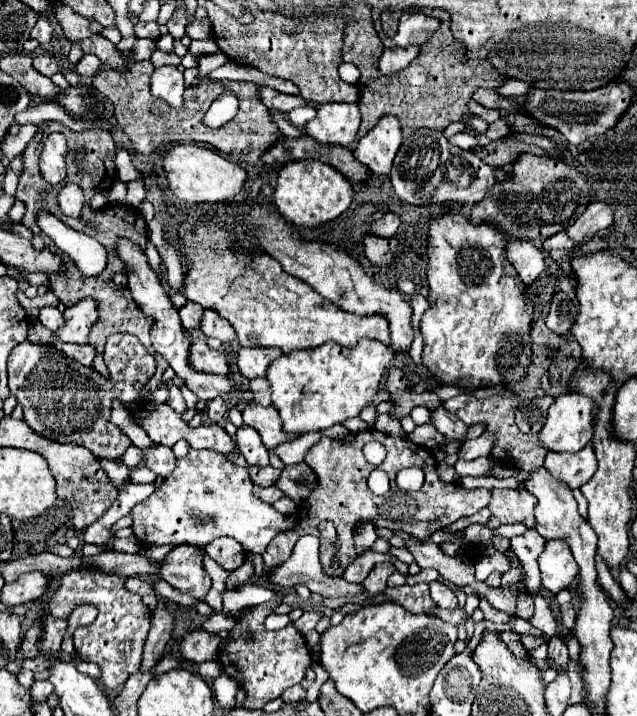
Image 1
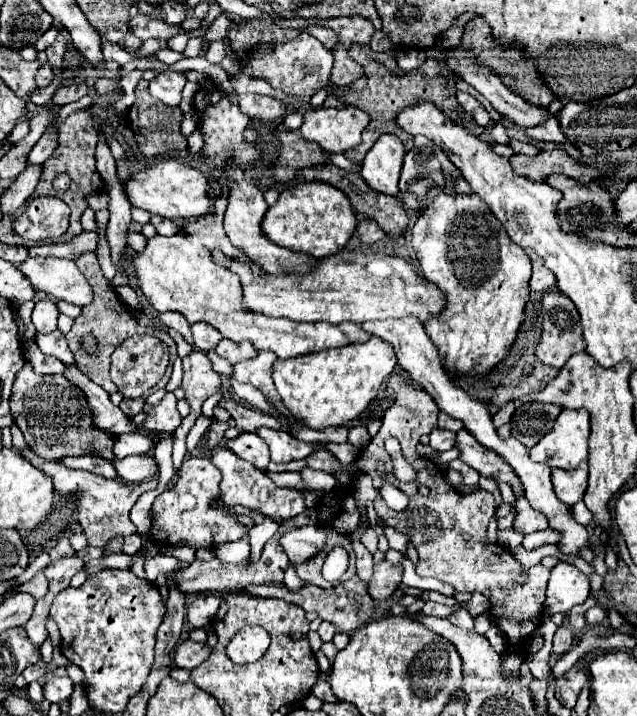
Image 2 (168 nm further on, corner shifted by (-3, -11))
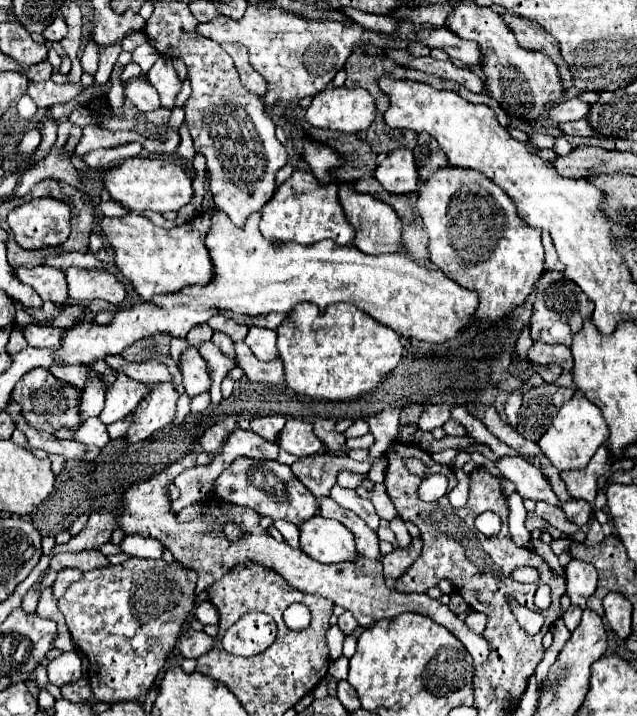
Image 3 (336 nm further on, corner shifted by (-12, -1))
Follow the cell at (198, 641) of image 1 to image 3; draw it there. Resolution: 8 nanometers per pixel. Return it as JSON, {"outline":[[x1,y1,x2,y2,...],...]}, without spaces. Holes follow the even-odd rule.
{"outline":[[186,629,182,631,180,639,178,639,178,649,184,657,192,657,198,659,200,655,208,653,214,645,214,639,210,635,206,635,204,631,194,631,194,629]]}

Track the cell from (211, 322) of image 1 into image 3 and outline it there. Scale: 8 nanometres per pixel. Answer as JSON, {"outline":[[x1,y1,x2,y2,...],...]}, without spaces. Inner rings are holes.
{"outline":[[250,327,244,343,252,349,252,353,260,361,272,361,278,359,278,349,276,349,276,331,272,329,262,329,262,327]]}

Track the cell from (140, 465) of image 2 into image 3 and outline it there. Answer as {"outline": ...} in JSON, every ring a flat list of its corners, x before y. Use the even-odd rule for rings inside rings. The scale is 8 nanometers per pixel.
{"outline":[[98,417,88,419,72,437,74,437,76,441,84,443,84,445,106,447,106,445,110,443,110,437,108,437,108,433,106,433,106,425,104,425]]}

